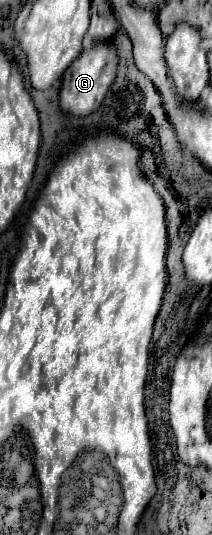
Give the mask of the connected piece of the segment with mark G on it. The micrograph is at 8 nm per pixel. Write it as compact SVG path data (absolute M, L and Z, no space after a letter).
M110 40L96 42L90 50L84 50L64 72L62 90L60 90L62 110L74 116L86 116L94 112L102 104L112 82L116 80L116 72L118 72L118 54L116 54L116 46Z

